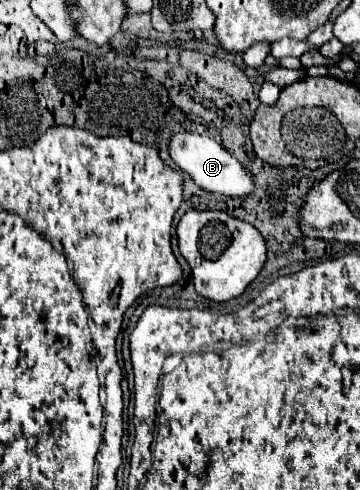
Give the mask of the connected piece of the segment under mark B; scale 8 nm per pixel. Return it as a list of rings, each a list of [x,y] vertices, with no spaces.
[[[182,129],[170,137],[168,151],[170,151],[172,161],[182,171],[186,171],[198,187],[202,187],[206,191],[220,193],[226,197],[242,197],[242,199],[254,191],[252,175],[248,171],[244,171],[244,167],[238,163],[238,159],[232,153],[228,153],[220,143],[216,143],[208,135],[200,135],[196,131]]]

